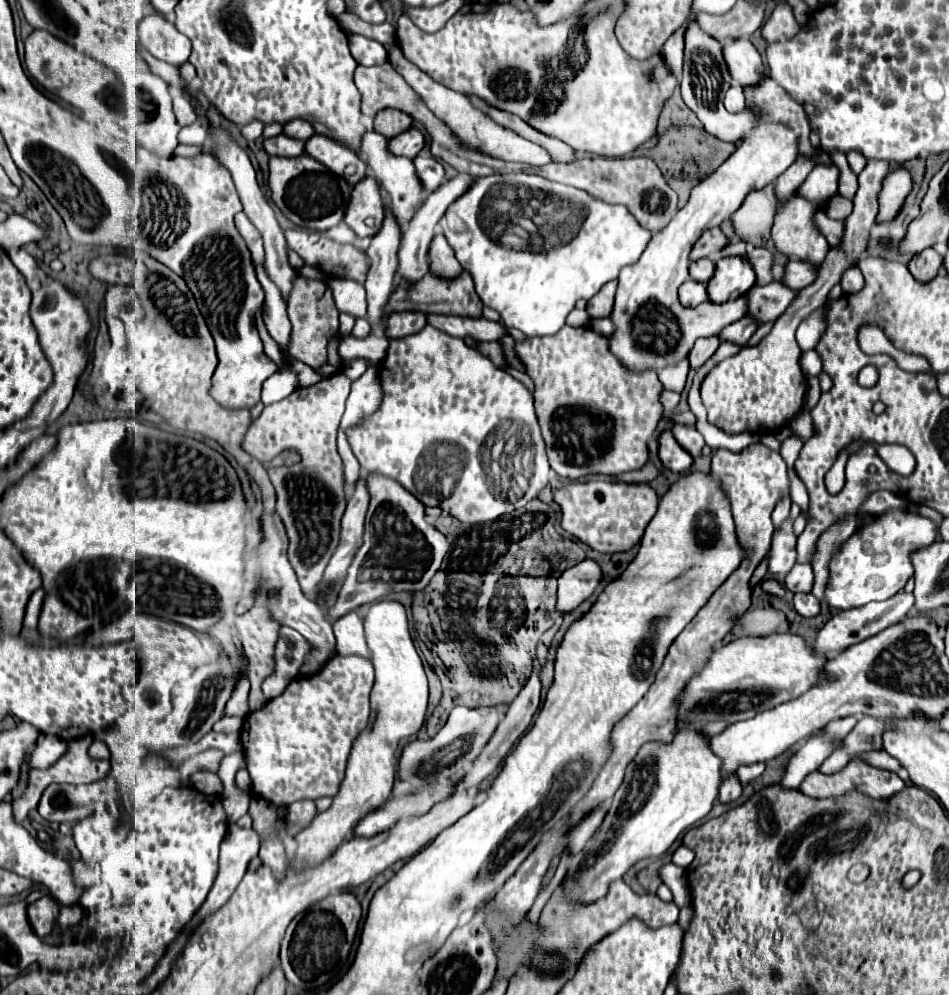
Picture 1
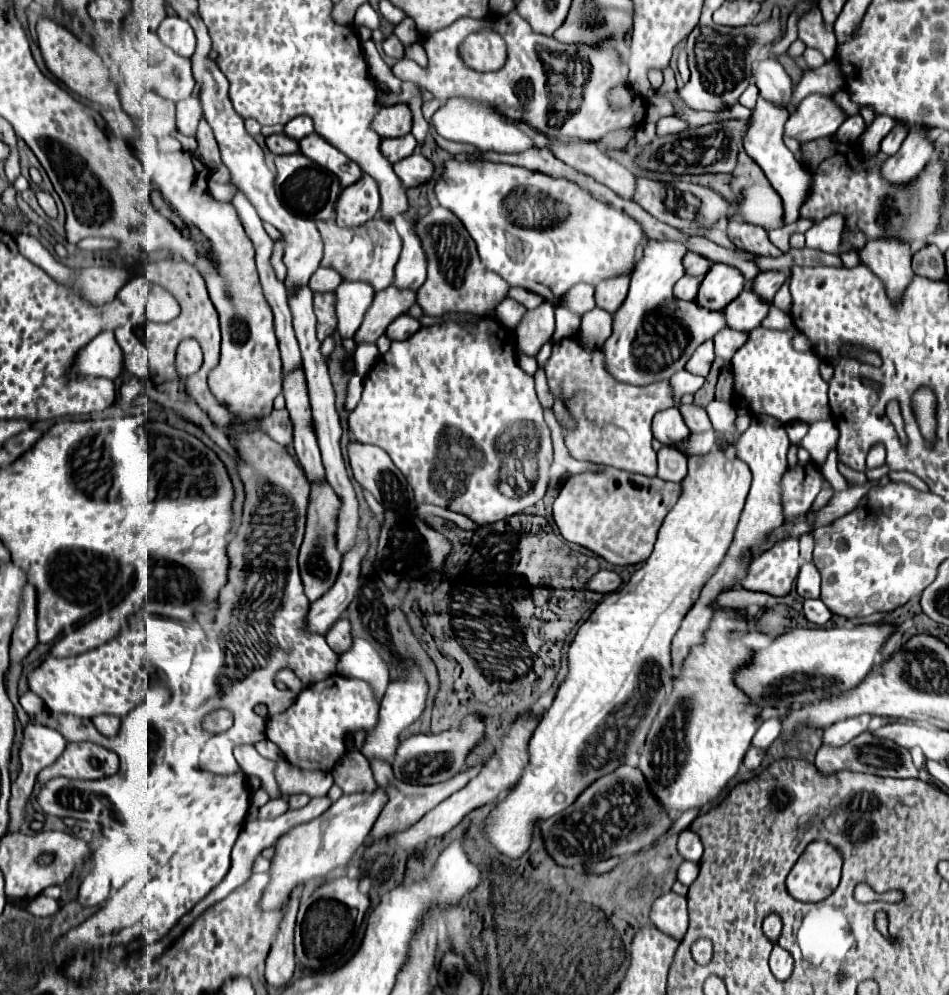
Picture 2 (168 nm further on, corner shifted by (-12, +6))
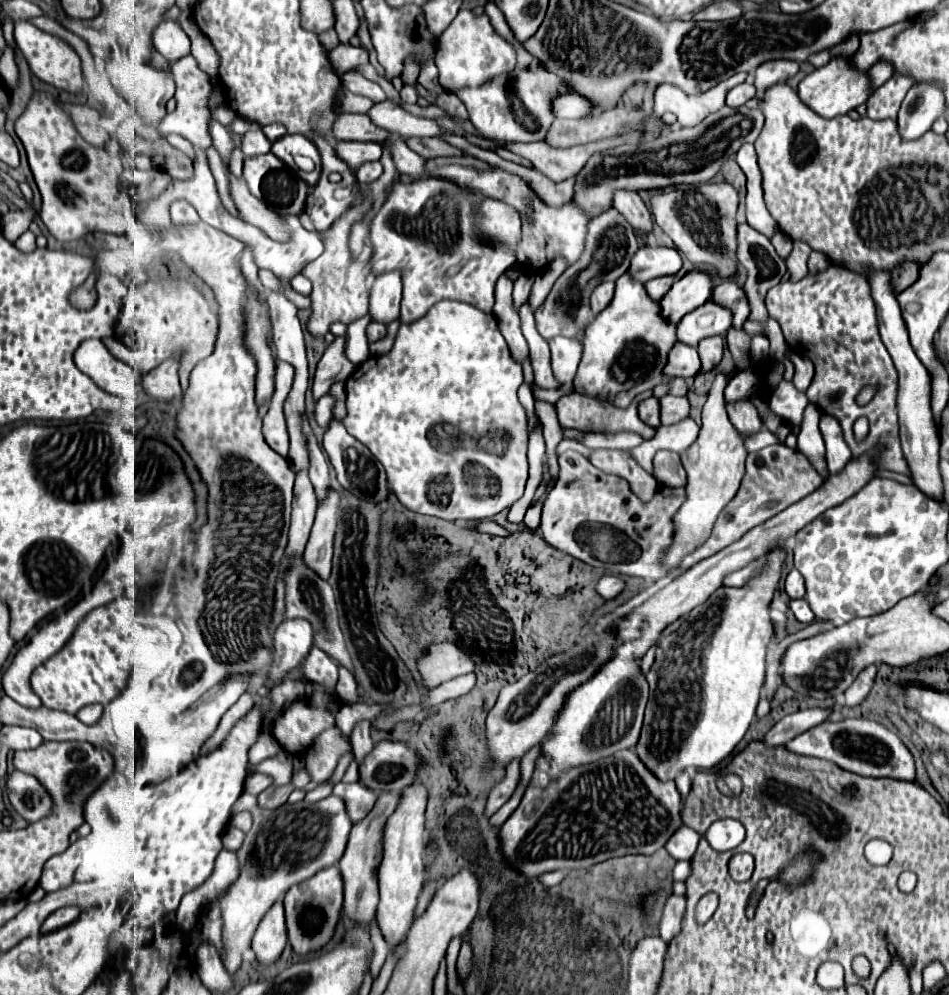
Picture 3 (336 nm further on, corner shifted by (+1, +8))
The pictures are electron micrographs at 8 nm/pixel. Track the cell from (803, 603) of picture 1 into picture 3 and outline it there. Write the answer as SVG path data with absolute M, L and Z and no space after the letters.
M793 599L793 601L789 603L789 607L791 607L793 615L795 615L801 623L811 623L811 621L815 619L815 615L813 615L813 611L809 609L809 603L807 603L805 599Z

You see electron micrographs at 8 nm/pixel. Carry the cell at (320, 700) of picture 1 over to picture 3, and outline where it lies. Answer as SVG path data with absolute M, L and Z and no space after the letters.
M305 699L295 701L273 723L273 737L289 753L303 753L315 737L335 723L335 711L321 711L311 707Z

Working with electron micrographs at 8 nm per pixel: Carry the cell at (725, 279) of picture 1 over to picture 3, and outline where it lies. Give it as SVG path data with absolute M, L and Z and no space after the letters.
M691 271L679 281L675 281L669 293L659 301L661 317L669 323L679 323L683 315L701 307L711 297L711 279L707 273Z

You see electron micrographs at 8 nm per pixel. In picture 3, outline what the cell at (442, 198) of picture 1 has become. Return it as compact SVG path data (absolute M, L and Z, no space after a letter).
M389 271L379 275L369 289L369 317L371 321L389 325L399 317L401 303L401 275Z

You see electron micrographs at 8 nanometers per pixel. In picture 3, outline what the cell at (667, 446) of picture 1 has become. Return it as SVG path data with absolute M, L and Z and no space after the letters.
M649 397L649 399L639 403L639 419L647 425L653 425L653 427L661 425L661 421L659 421L659 401L655 397Z

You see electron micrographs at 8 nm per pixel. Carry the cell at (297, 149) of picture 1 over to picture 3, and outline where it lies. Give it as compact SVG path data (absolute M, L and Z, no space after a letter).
M247 131L243 135L241 149L245 157L255 157L255 155L265 155L271 151L271 141L263 135L263 131Z

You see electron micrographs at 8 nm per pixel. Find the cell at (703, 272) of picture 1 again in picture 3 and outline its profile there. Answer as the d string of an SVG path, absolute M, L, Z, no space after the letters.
M641 245L639 251L633 255L629 265L629 275L635 281L649 281L661 275L675 275L681 269L681 255L669 247L655 247L655 245Z

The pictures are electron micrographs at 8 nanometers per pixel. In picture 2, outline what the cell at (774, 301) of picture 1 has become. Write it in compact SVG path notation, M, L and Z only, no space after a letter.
M746 287L730 305L724 307L726 321L730 321L728 327L738 331L752 331L760 327L762 319L770 311L770 305L772 305L770 301L762 299L758 293Z

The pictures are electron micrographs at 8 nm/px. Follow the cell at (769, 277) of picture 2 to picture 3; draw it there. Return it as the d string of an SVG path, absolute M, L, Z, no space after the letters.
M723 281L717 285L711 293L711 301L729 309L733 317L733 329L741 329L743 323L749 317L749 303L743 293L743 287L739 287L735 281Z

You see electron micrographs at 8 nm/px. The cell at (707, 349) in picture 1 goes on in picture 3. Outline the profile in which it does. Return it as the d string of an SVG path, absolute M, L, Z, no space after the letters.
M675 343L673 349L669 351L667 365L665 365L663 373L689 379L689 377L697 375L699 367L701 367L701 361L699 361L697 349L691 345L685 345L685 343Z

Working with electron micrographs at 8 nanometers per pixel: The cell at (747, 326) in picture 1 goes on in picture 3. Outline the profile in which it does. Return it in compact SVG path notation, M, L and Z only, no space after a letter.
M719 335L707 337L697 345L697 351L699 351L699 357L701 357L699 373L713 371L721 363L721 357L723 357L723 339Z

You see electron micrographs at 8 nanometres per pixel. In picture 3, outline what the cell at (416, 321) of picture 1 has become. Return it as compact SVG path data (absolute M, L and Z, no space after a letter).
M369 323L369 325L367 325L367 339L369 339L371 343L383 339L385 333L387 333L387 327L381 325L381 323Z

